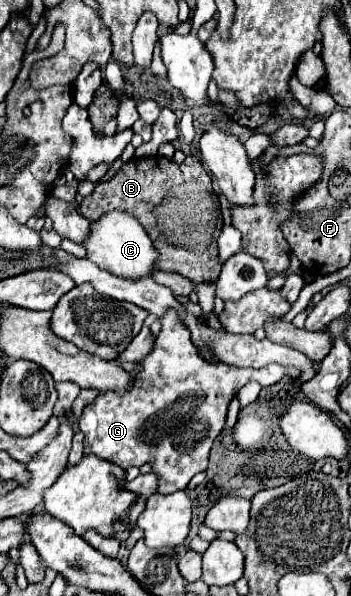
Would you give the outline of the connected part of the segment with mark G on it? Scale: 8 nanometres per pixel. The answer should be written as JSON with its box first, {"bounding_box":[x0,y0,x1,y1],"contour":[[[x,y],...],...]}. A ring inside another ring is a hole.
{"bounding_box":[78,312,298,494],"contour":[[[164,312],[158,320],[162,324],[160,336],[154,350],[142,360],[142,372],[132,372],[132,390],[126,394],[100,392],[96,402],[82,410],[78,426],[86,436],[84,454],[110,460],[124,470],[148,462],[160,476],[158,492],[164,494],[184,490],[194,474],[206,470],[212,442],[224,428],[228,404],[244,384],[260,380],[262,386],[270,386],[286,374],[298,378],[298,372],[286,372],[278,364],[260,370],[208,364],[198,356],[180,316]]]}

